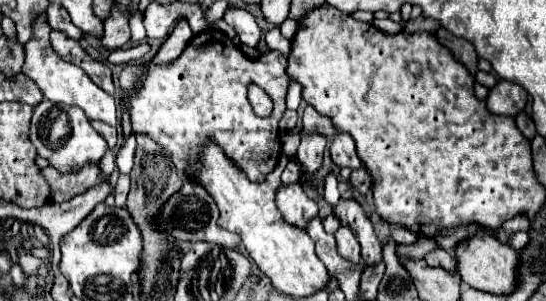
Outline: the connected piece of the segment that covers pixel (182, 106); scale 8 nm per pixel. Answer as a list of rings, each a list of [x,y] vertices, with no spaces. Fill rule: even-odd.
[[[205,29],[189,41],[183,55],[171,65],[149,67],[147,75],[141,73],[141,65],[127,65],[119,81],[123,91],[131,93],[137,85],[133,75],[141,75],[143,87],[135,97],[131,95],[129,103],[133,131],[145,133],[165,147],[179,171],[191,163],[191,157],[197,157],[201,143],[215,139],[227,157],[231,157],[231,161],[235,161],[251,181],[265,181],[281,155],[277,125],[287,109],[287,66],[288,58],[279,51],[270,50],[261,59],[249,59],[237,45],[233,45],[231,39],[225,37],[223,45],[217,31]],[[251,83],[271,97],[273,113],[269,117],[255,115],[247,97]]]

